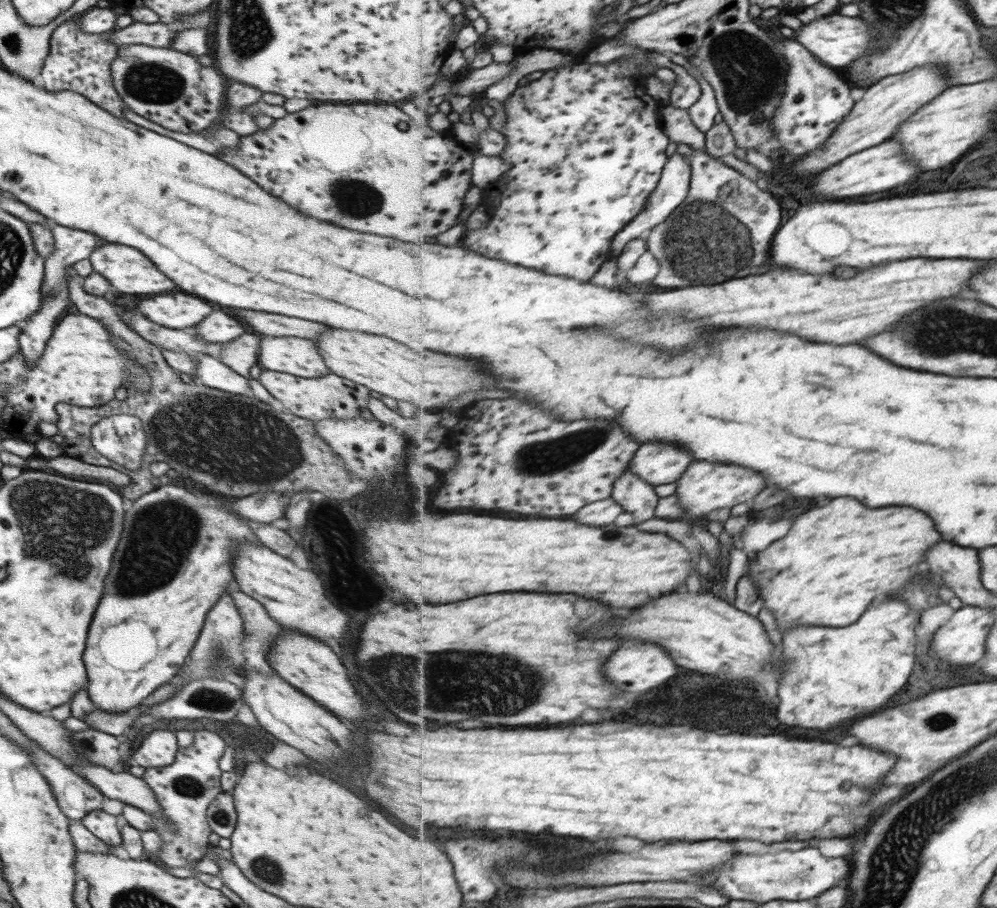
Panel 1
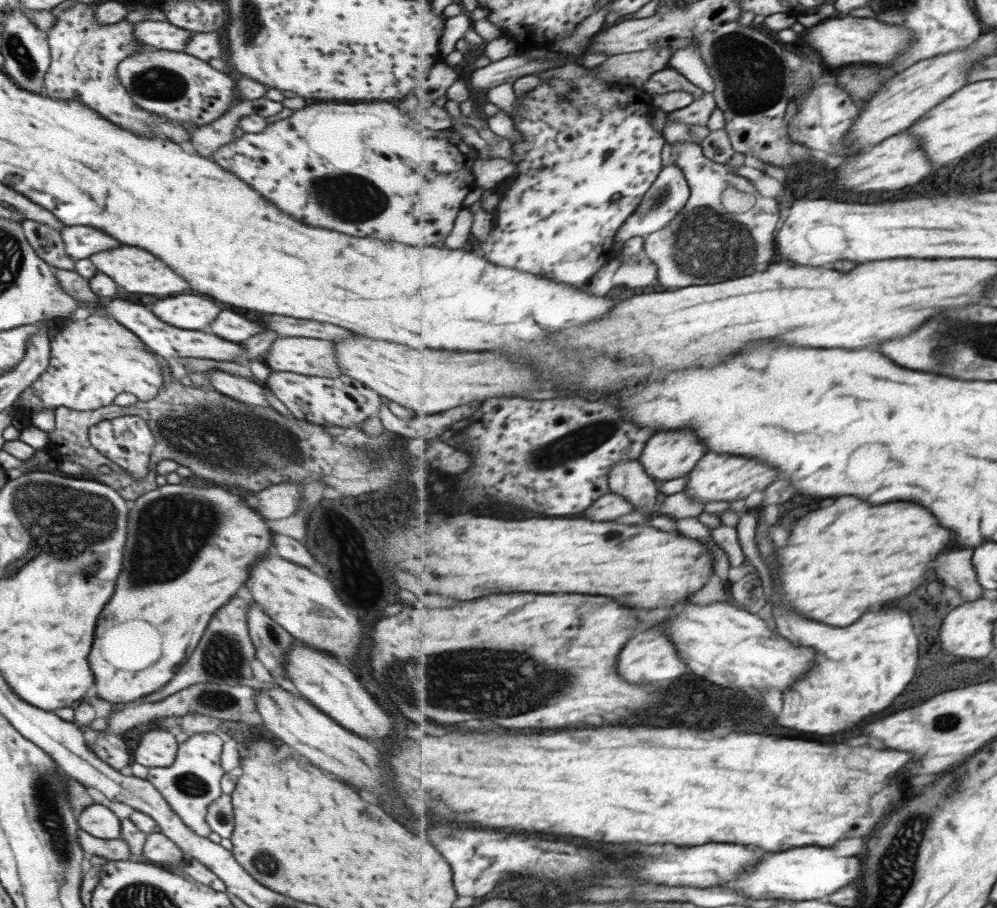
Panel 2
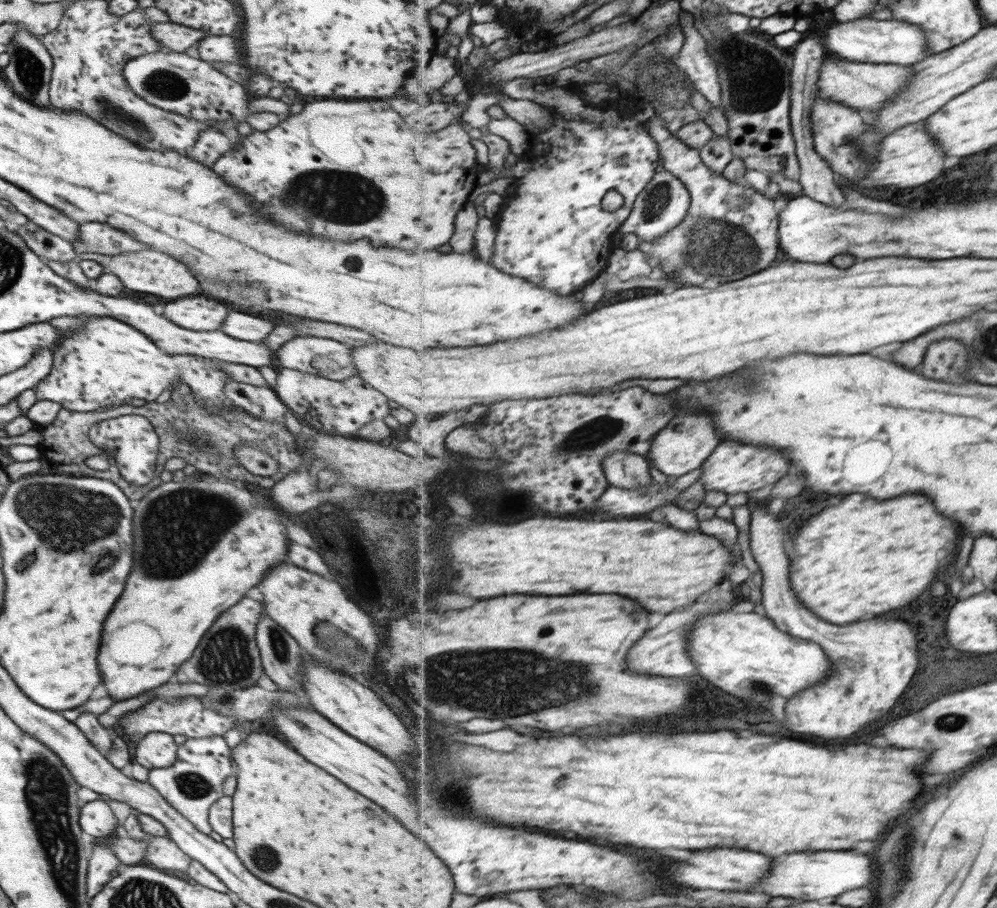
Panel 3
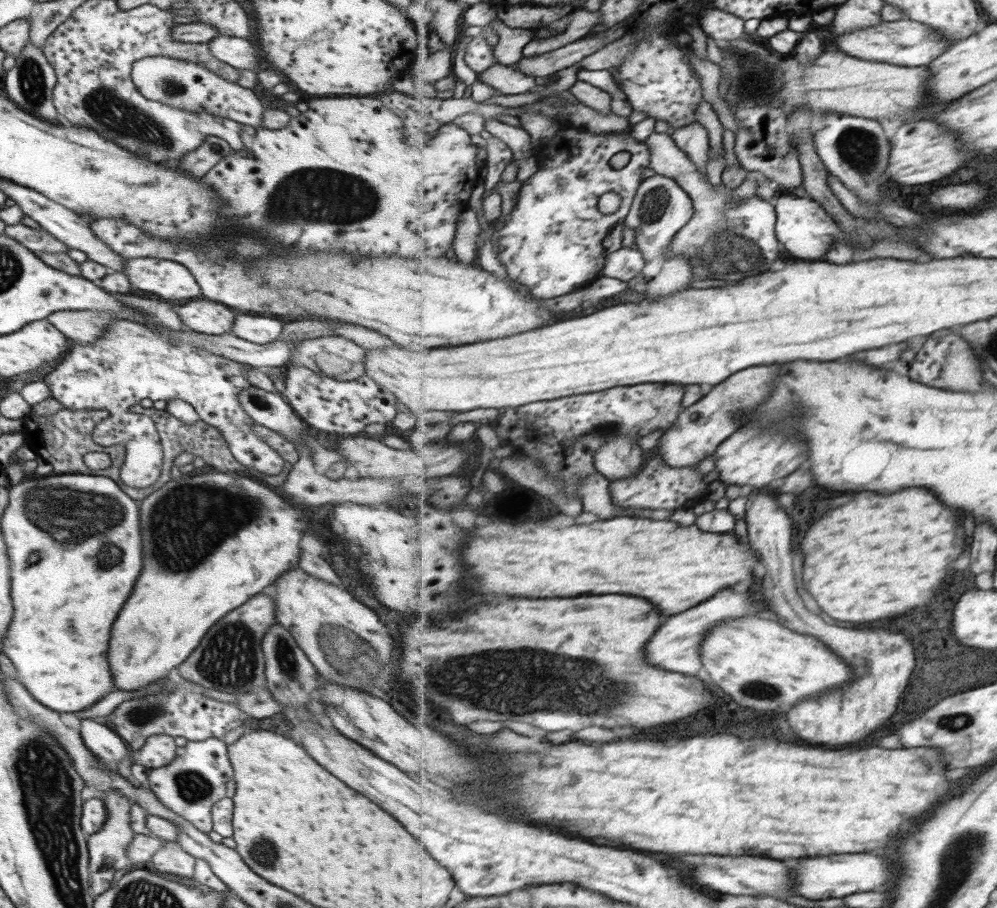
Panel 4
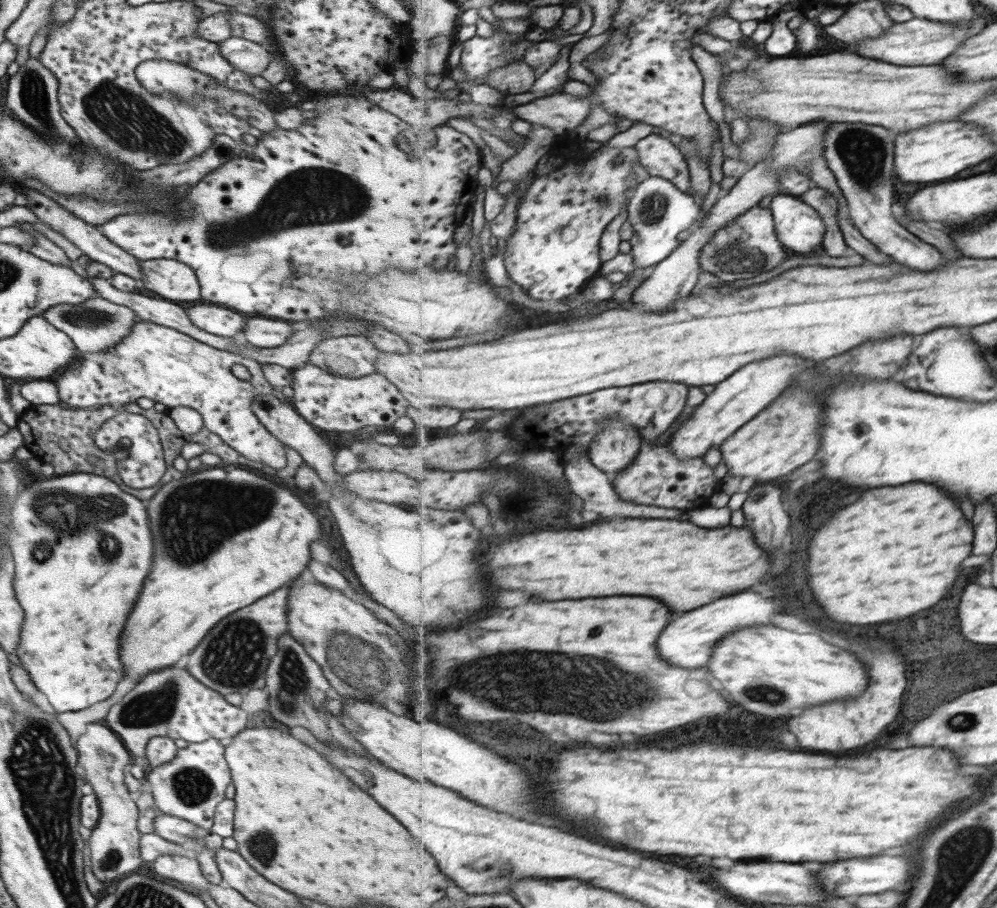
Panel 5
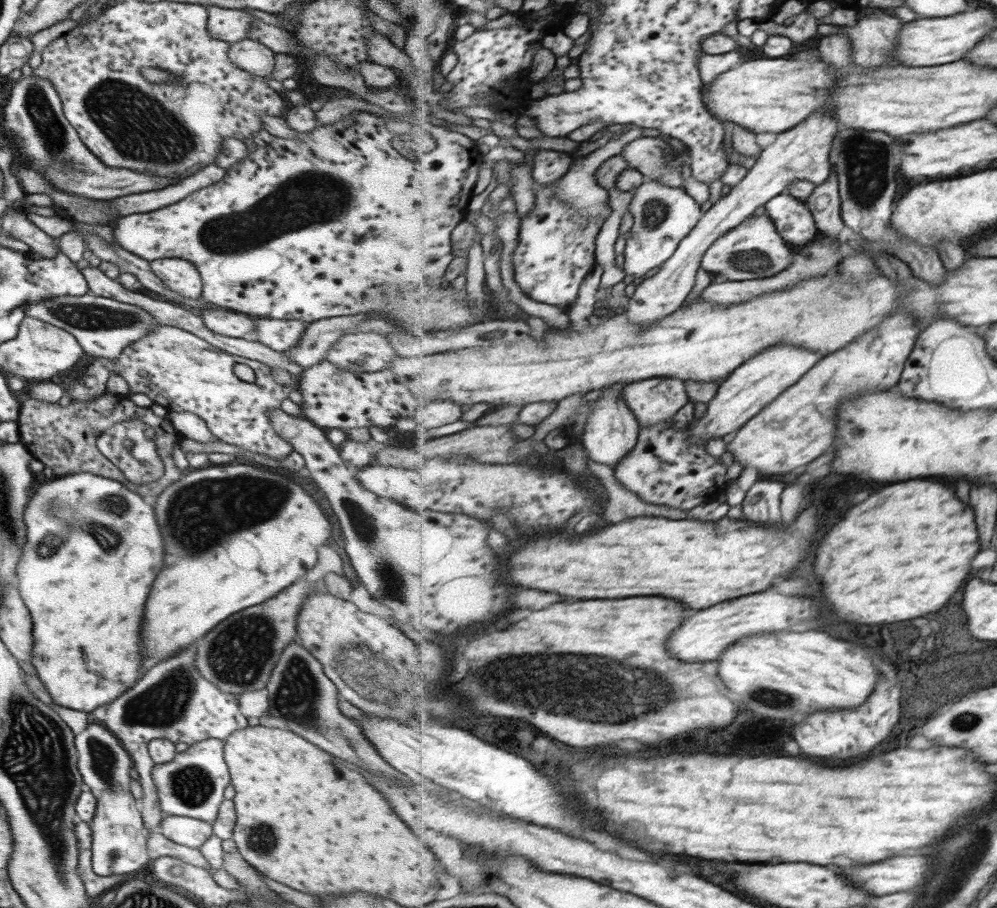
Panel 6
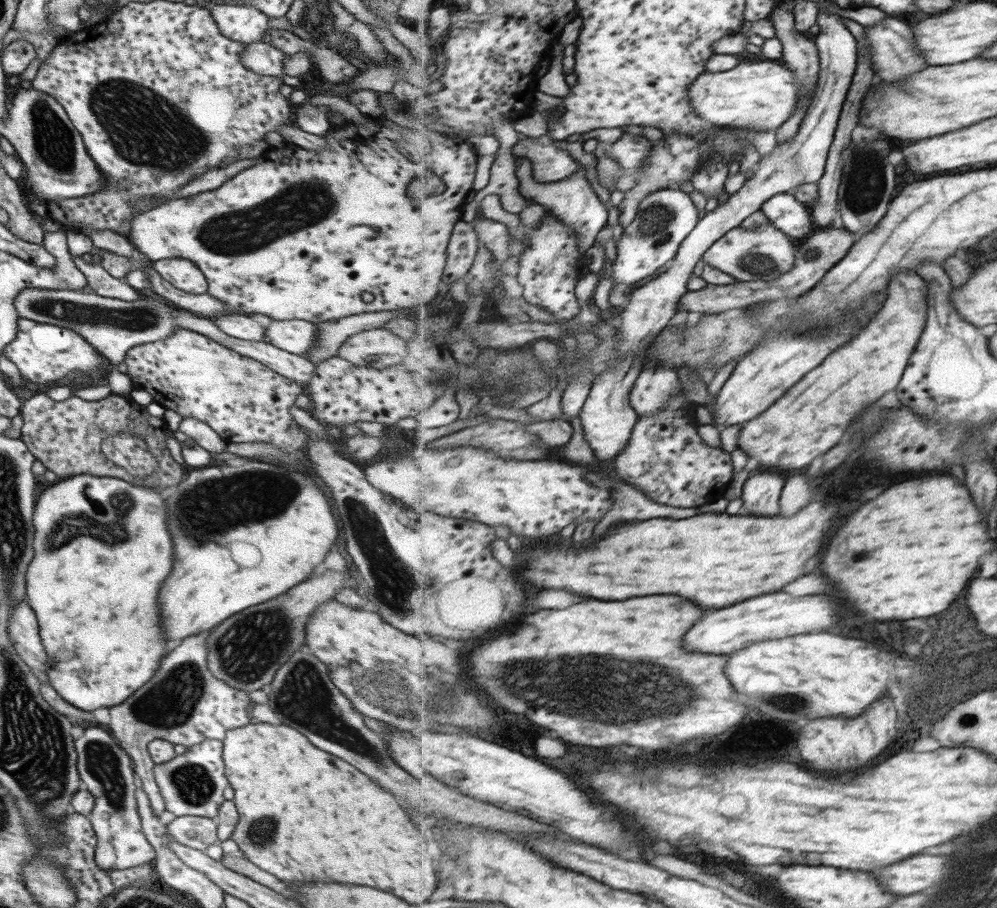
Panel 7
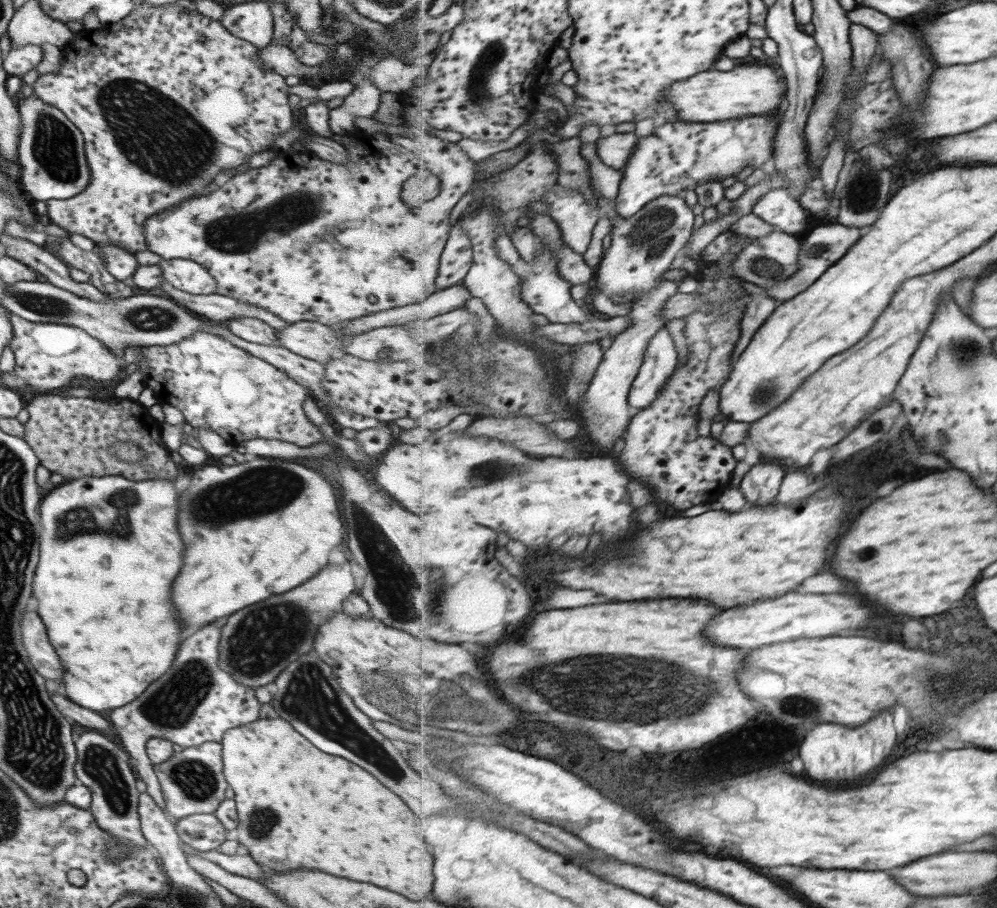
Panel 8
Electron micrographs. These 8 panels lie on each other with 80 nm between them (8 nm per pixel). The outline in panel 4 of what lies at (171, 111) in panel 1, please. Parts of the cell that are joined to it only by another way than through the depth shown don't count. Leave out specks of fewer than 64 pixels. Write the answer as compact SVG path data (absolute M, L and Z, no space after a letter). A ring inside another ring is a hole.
M147 56L135 60L129 71L129 78L134 87L147 100L155 100L159 104L179 108L183 112L205 112L217 116L221 120L238 122L240 125L249 124L254 128L260 126L265 108L257 100L251 89L238 86L227 80L217 77L197 65L191 60L177 60L165 56Z

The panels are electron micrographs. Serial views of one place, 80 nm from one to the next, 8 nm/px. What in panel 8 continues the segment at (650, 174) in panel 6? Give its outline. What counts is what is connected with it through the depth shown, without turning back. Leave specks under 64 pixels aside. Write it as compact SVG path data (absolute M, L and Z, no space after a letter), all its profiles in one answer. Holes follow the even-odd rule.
M613 133L596 142L597 154L607 166L623 170L639 142L640 138L632 133Z

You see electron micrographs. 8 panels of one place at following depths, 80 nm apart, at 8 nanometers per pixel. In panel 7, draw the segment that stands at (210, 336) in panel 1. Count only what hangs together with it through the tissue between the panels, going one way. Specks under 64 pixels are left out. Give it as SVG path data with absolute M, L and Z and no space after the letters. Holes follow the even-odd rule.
M298 319L275 321L265 329L264 340L285 352L303 357L316 344L318 326Z

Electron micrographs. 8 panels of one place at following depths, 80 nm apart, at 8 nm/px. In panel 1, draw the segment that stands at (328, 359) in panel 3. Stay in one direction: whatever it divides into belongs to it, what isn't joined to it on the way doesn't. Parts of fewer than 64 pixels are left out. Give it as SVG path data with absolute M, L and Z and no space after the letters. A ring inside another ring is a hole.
M292 336L260 338L256 364L261 369L307 378L330 373L313 339Z

